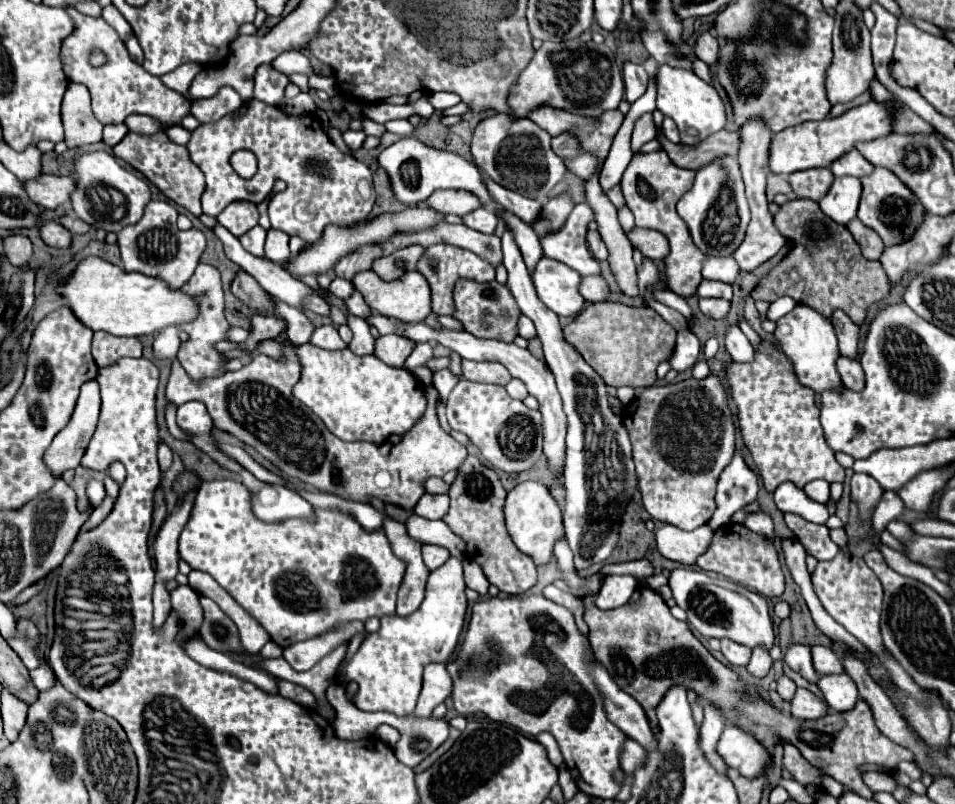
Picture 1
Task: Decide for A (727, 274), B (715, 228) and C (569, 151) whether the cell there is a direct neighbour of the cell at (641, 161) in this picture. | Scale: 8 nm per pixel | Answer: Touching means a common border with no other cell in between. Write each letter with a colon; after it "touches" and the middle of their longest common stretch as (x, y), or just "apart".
A: touches (702, 268)
B: touches (685, 221)
C: apart

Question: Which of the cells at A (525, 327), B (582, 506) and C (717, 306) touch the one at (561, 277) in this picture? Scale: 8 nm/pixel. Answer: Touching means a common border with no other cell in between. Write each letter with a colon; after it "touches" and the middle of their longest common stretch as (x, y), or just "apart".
A: apart
B: touches (541, 299)
C: apart

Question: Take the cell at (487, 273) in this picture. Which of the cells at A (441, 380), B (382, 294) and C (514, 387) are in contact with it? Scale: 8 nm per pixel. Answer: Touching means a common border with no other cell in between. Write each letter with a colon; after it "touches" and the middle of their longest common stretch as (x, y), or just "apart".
A: apart
B: touches (430, 287)
C: apart

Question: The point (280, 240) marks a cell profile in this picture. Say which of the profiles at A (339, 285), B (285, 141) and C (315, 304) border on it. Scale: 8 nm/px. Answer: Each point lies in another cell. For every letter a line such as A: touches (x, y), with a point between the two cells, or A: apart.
A: apart
B: touches (281, 230)
C: apart

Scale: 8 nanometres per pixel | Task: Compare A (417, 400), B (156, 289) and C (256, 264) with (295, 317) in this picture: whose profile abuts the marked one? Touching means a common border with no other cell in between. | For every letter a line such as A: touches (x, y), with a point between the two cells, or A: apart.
A: touches (297, 343)
B: apart
C: touches (288, 304)

